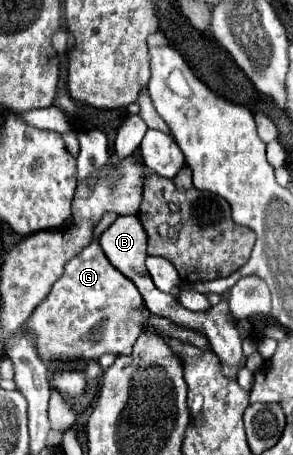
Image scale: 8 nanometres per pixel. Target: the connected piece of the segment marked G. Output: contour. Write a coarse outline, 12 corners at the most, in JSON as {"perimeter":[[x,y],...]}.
{"perimeter":[[94,238],[26,326],[44,364],[130,354],[150,312]]}

